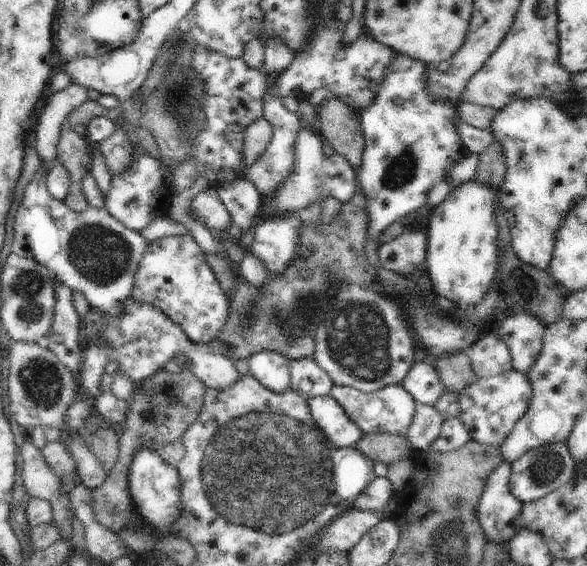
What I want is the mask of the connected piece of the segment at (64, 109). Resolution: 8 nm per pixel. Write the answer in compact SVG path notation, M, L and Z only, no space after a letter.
M71 83L67 88L54 92L41 110L35 128L35 148L40 156L41 165L47 165L48 170L58 164L56 146L68 114L89 100L87 94L87 87Z

